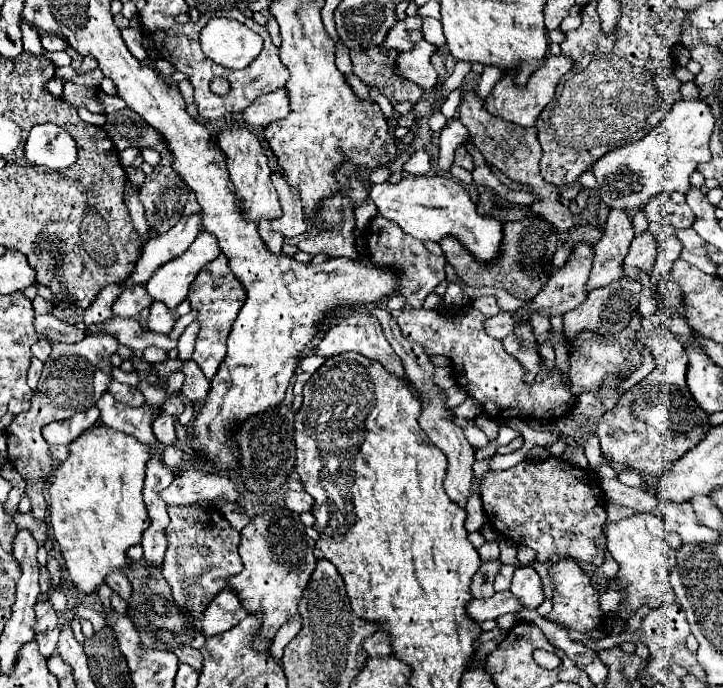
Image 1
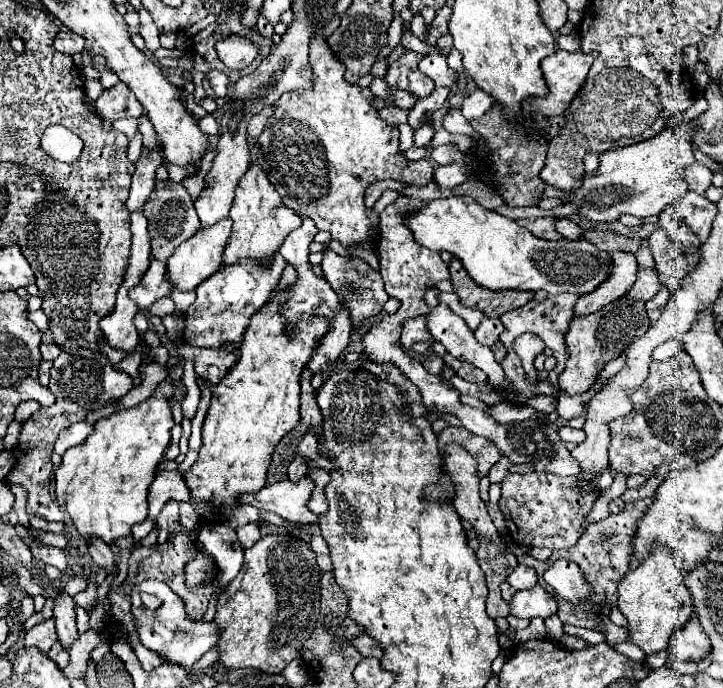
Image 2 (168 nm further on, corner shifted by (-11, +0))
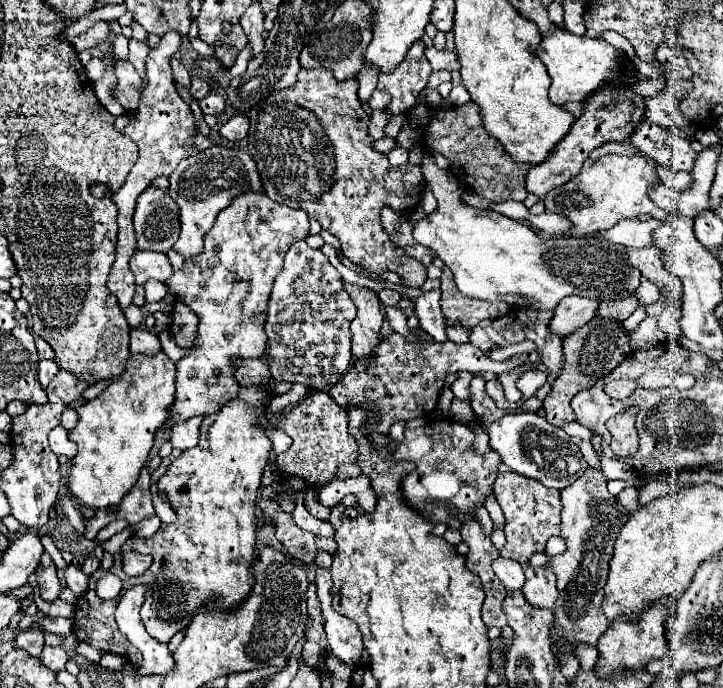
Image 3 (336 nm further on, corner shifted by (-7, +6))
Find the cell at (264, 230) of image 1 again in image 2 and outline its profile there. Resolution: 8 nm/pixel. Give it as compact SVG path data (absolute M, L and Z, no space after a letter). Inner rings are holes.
M276 253L276 257L272 257L272 265L252 265L252 261L238 261L236 265L226 265L224 269L202 281L196 287L198 299L184 315L184 343L212 349L224 347L228 343L240 343L244 329L248 327L250 315L260 309L270 293L276 289L286 265L288 263L284 261L284 257Z

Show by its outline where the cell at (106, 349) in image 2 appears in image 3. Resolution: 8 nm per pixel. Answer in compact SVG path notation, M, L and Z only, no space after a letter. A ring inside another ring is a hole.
M160 351L156 355L130 355L124 373L116 377L96 399L86 401L76 409L78 423L70 431L70 439L78 445L78 455L72 459L68 475L68 487L72 497L96 509L118 505L120 499L124 499L124 495L132 489L140 475L140 469L148 459L148 451L154 443L156 431L164 425L168 417L168 407L172 405L174 399L174 383L176 383L176 365L170 361L166 353Z

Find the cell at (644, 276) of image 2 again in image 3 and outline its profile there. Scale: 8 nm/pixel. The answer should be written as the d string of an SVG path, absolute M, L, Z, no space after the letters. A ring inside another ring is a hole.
M628 295L624 299L614 299L614 301L604 301L600 303L598 311L596 311L596 317L608 317L612 321L618 321L622 323L624 319L628 319L638 307L638 301L636 301L636 295Z

